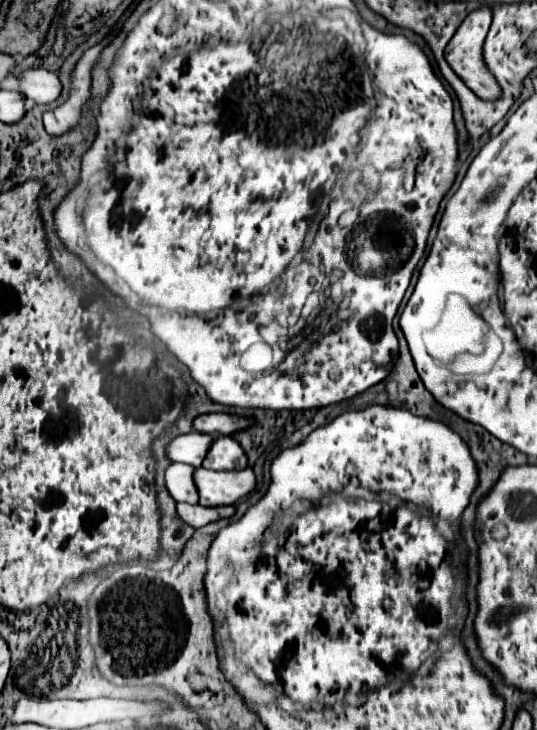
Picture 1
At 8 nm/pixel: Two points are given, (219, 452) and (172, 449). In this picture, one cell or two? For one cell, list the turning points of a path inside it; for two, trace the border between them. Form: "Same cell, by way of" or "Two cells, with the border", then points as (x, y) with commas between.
Two cells, with the border (202, 467), (203, 460), (205, 459), (205, 456), (207, 455), (207, 452), (209, 451), (211, 444), (218, 438), (218, 435)

